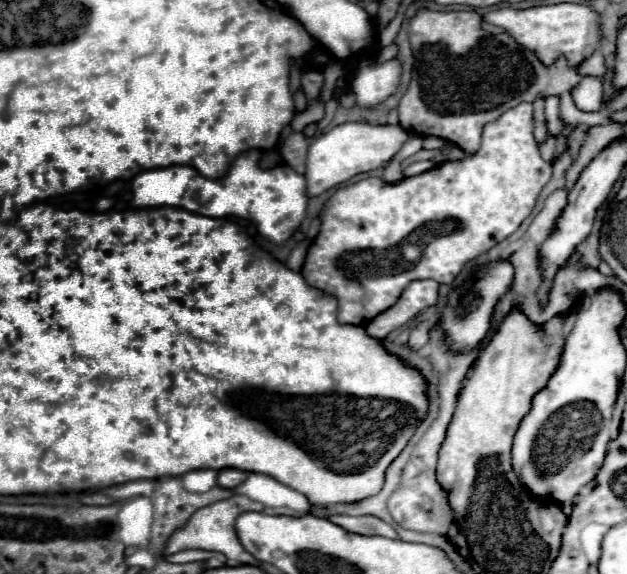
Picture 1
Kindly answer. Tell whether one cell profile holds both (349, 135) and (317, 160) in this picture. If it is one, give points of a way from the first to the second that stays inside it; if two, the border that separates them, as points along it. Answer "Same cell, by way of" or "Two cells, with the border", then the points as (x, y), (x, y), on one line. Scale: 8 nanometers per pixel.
Same cell, by way of (316, 159)

